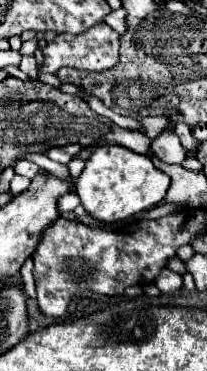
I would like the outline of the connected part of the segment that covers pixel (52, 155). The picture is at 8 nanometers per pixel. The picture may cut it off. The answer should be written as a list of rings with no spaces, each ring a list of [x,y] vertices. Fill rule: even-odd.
[[[63,145],[63,147],[49,147],[47,151],[45,151],[45,155],[49,155],[49,159],[53,159],[53,161],[59,161],[59,163],[69,163],[75,155],[77,155],[77,151],[79,151],[81,147],[79,145]]]

